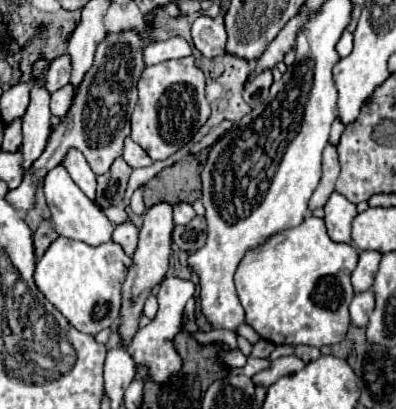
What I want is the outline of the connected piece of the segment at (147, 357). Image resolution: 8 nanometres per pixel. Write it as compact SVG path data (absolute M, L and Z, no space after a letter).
M166 277L160 283L158 289L158 313L156 317L134 335L134 343L130 343L128 353L134 359L136 367L146 367L146 377L154 383L166 383L170 377L174 377L182 369L182 359L178 351L174 349L174 337L182 331L182 317L184 317L184 305L186 301L194 295L194 283L176 279L176 277Z

